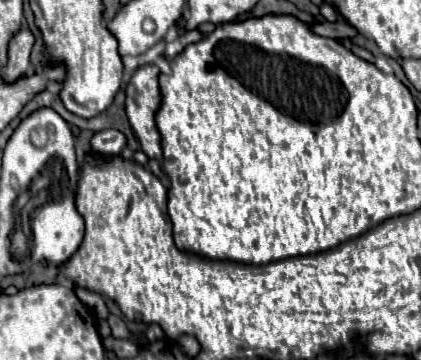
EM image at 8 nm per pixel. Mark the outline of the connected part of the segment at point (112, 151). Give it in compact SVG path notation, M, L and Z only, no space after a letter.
M102 130L96 132L92 138L92 150L102 158L120 156L126 148L126 136L118 130Z

